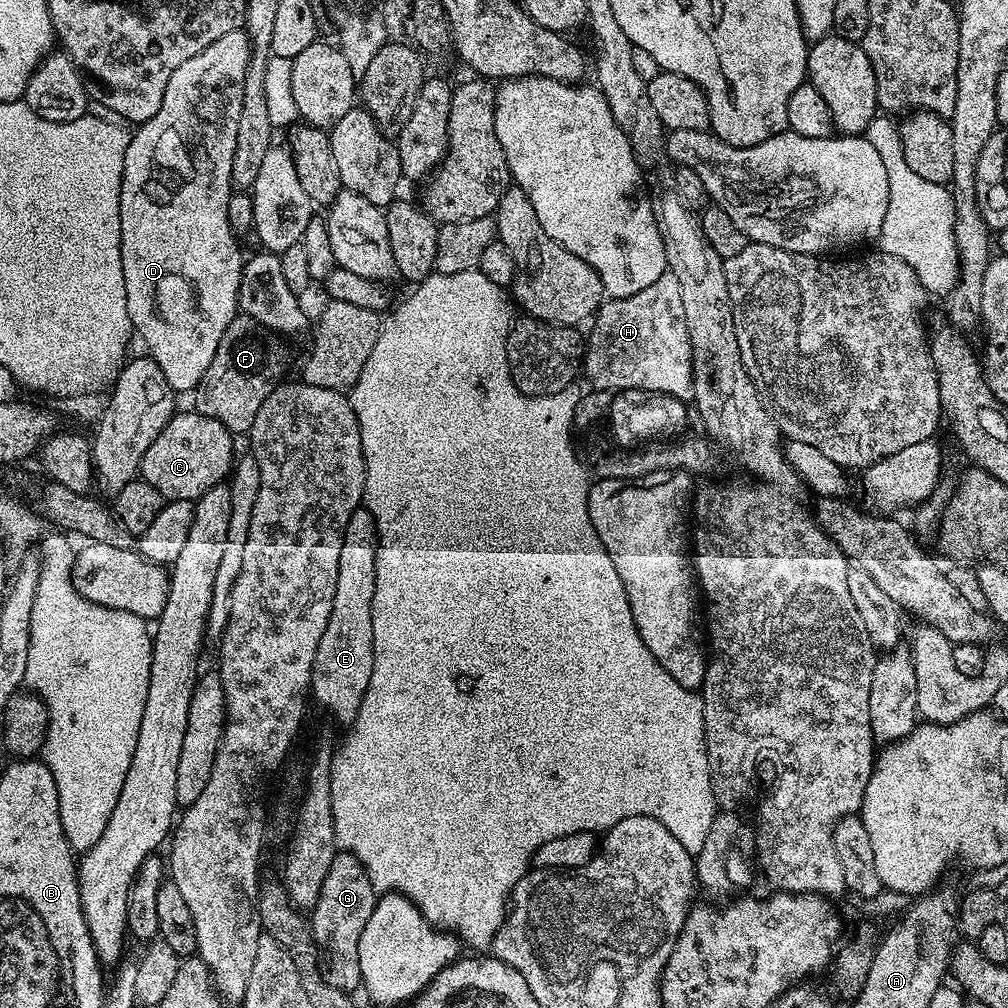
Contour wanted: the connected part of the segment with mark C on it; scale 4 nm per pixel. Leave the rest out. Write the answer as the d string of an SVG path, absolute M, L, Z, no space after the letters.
M195 410L177 411L166 422L166 426L162 426L162 434L158 434L158 438L154 438L154 442L150 442L150 450L146 450L140 463L139 479L150 482L150 486L154 486L154 490L158 490L158 494L162 494L165 501L191 500L194 502L215 484L229 479L234 467L232 440L234 440L233 432L226 426L222 426L222 422L218 422L214 418L206 418Z

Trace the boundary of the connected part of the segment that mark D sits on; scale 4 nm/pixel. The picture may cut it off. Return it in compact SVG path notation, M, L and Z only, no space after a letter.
M237 30L230 34L222 34L218 42L210 42L202 54L194 54L194 58L186 58L174 74L170 74L170 82L166 82L166 94L162 94L162 106L158 106L158 114L146 123L139 125L131 133L126 146L126 158L122 166L122 190L120 191L120 225L122 226L122 278L126 282L126 310L130 314L133 333L145 344L147 355L158 362L162 374L166 374L166 382L170 382L172 391L177 394L191 393L198 386L202 374L206 374L206 366L214 358L214 350L218 350L218 342L222 342L222 334L226 334L226 326L238 315L238 286L242 278L242 270L246 259L240 253L237 237L230 230L230 218L226 218L228 199L234 191L232 183L232 166L234 164L234 146L238 143L238 114L242 114L242 86L246 82L246 70L250 62L252 43L248 40L247 31Z

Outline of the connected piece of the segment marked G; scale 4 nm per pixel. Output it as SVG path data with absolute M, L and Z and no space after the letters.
M337 851L334 862L330 862L326 882L322 882L322 894L318 894L318 902L310 910L310 923L316 945L322 950L328 979L349 994L355 993L355 988L359 989L362 984L358 942L362 930L366 930L366 922L370 922L377 899L376 887L370 882L362 862L350 852Z

